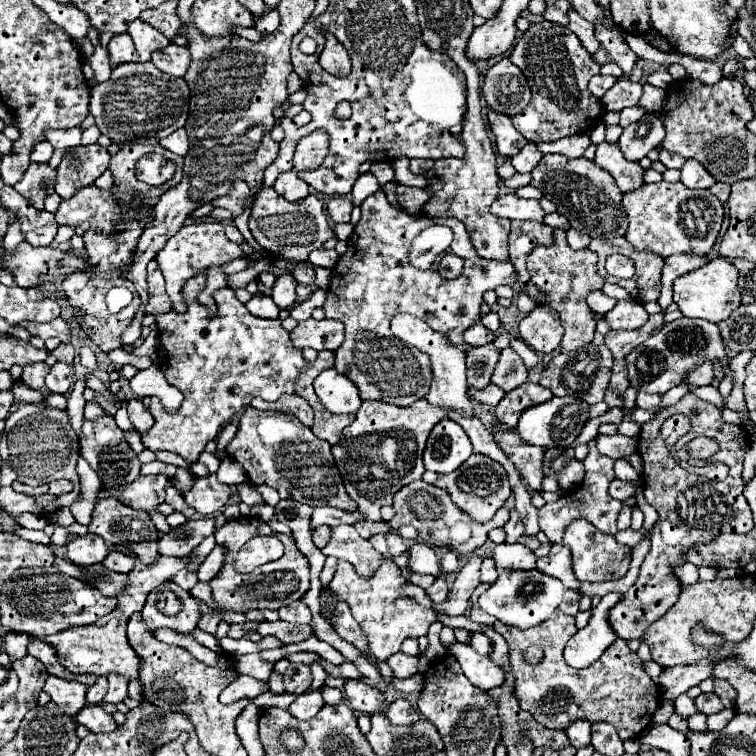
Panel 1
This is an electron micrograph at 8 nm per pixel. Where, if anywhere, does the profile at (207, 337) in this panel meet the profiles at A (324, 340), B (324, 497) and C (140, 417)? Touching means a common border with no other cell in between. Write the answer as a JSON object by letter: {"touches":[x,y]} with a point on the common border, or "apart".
{"A":{"touches":[292,342]},"B":{"touches":[242,412]},"C":{"touches":[152,422]}}

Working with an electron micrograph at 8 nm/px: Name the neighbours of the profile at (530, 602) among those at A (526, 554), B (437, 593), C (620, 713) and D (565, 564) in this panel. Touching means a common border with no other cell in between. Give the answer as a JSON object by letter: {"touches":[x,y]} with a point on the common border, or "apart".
{"A":{"touches":[517,568]},"B":"apart","C":{"touches":[527,627]},"D":{"touches":[552,576]}}

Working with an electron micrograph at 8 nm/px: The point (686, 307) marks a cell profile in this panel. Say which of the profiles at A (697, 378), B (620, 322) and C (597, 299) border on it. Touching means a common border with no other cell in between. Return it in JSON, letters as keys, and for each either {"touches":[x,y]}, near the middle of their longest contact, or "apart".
{"A":"apart","B":"apart","C":"apart"}

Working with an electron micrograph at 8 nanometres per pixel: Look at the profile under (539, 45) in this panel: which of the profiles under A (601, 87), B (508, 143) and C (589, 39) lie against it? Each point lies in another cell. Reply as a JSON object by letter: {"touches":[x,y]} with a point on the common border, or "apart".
{"A":{"touches":[590,90]},"B":{"touches":[518,130]},"C":{"touches":[579,40]}}

